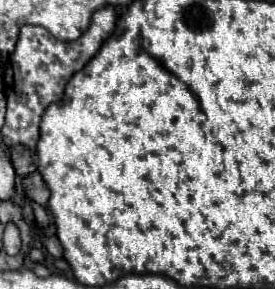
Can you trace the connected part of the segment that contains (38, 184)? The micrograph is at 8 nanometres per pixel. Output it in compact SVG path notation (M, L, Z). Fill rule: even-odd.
M34 172L32 176L24 178L24 180L22 180L22 184L24 184L24 188L26 188L28 196L46 208L46 200L48 200L48 188L44 186L44 182L42 182L40 174L38 174L38 172Z

